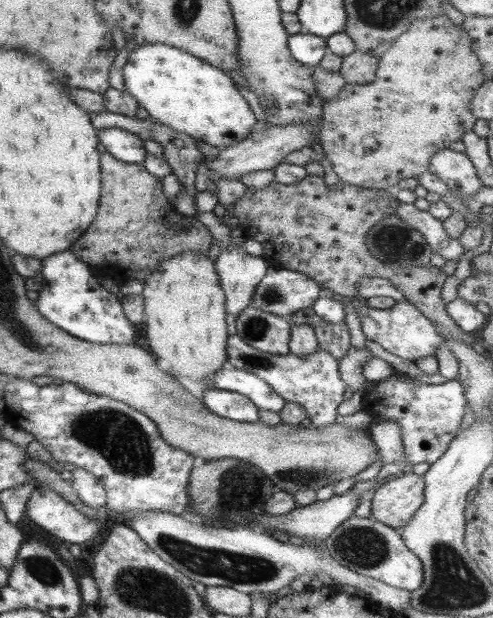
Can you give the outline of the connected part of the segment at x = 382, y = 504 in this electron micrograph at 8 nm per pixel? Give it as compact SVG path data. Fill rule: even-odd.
M411 471L380 482L373 488L370 516L379 523L400 530L423 504L422 476Z

